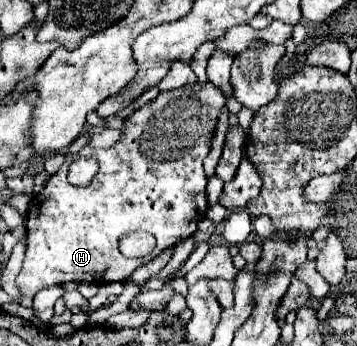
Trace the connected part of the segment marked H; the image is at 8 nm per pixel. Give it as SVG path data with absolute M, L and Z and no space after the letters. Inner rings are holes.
M195 82L195 84L187 84L187 86L181 86L181 88L175 88L175 90L167 90L167 92L159 92L157 98L153 102L147 102L145 106L141 106L139 110L135 110L131 116L127 116L123 122L123 130L121 130L121 138L117 140L115 146L107 148L107 150L91 150L87 152L87 146L79 152L79 156L91 156L99 162L99 172L95 174L91 186L87 188L77 188L77 186L71 186L67 182L67 168L71 164L71 154L67 154L67 160L65 164L59 168L57 174L53 174L49 178L49 182L45 184L43 192L39 196L35 196L29 204L29 210L27 210L27 252L25 252L25 260L23 260L23 268L17 276L17 288L23 296L29 296L33 298L37 294L37 290L45 288L45 286L53 286L53 284L63 284L63 282L95 282L95 284L101 284L101 282L121 282L121 280L127 280L131 276L131 272L143 264L147 264L149 260L153 260L157 254L161 254L161 250L165 248L171 248L175 244L179 244L181 240L189 238L195 234L197 230L197 224L199 220L205 218L205 212L207 212L207 194L205 194L205 186L207 186L207 176L203 172L203 158L209 154L211 150L211 140L213 140L213 134L215 134L215 128L217 128L217 120L219 120L219 114L225 110L227 106L227 96L223 94L221 88L217 88L213 82ZM135 230L145 230L145 232L151 232L155 238L157 238L157 246L155 250L145 256L145 258L125 258L121 252L119 252L119 240L129 234L129 232L135 232Z

